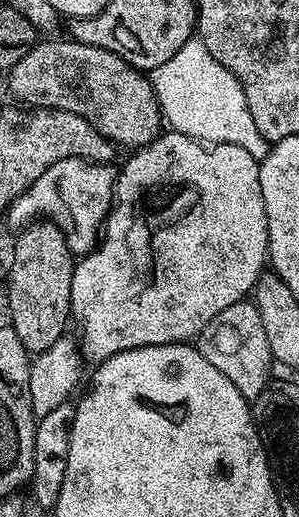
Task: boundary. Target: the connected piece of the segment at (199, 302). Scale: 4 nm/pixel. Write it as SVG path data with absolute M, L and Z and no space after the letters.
M172 130L162 131L157 139L152 140L145 148L138 148L126 164L121 164L119 171L124 176L181 176L181 180L189 180L189 184L197 184L201 188L201 208L181 224L181 228L173 228L161 244L165 244L165 252L169 252L169 260L129 260L129 252L125 252L125 228L129 228L129 216L109 216L103 225L103 235L92 252L80 257L73 265L73 277L71 278L71 320L81 331L79 337L80 354L86 361L100 362L119 354L123 350L135 350L143 346L159 346L160 344L183 344L198 337L200 332L217 314L220 314L229 306L244 301L252 293L257 285L257 280L267 268L269 254L269 235L267 234L267 214L263 206L263 190L259 190L259 161L243 146L231 146L230 144L206 144L200 140L192 140Z

